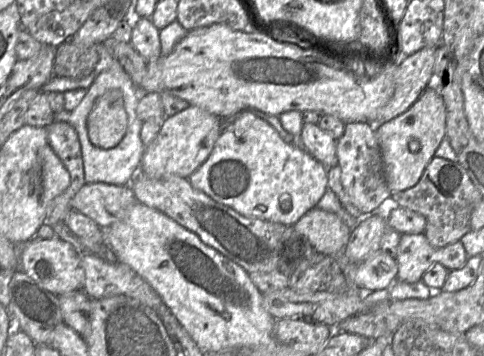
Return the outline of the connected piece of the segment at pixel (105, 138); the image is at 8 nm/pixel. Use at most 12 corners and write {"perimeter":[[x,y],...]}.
{"perimeter":[[109,90],[91,111],[93,145],[116,147],[128,115],[122,92]]}

